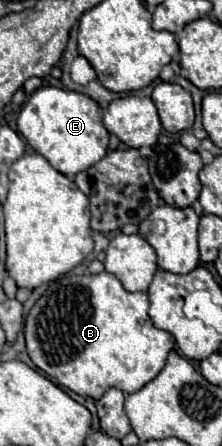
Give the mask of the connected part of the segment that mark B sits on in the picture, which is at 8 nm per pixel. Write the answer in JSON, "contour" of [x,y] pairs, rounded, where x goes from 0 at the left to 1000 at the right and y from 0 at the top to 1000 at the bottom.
{"contour":[[[486,608],[441,617],[288,617],[225,635],[207,657],[162,675],[117,711],[108,751],[126,796],[225,850],[369,890],[450,895],[505,868],[559,881],[604,881],[721,836],[757,791],[784,783],[775,751],[685,729],[667,684],[676,675],[658,657],[568,652],[532,621]]]}

